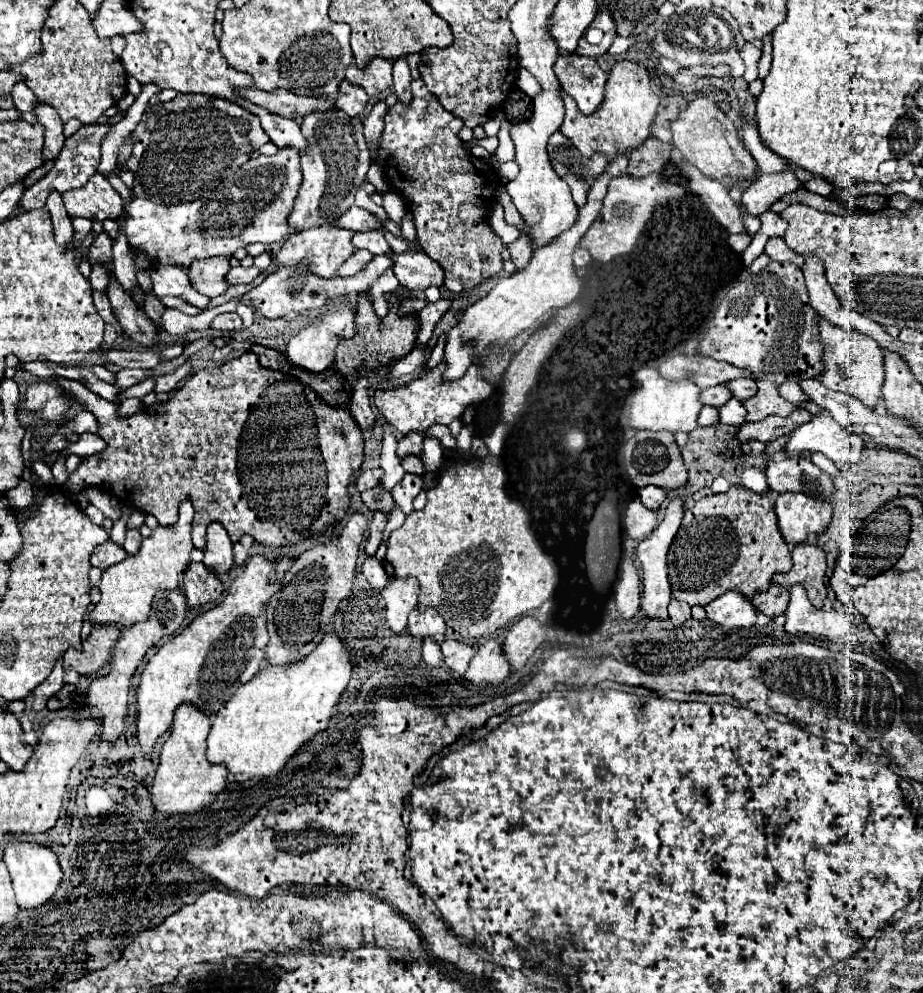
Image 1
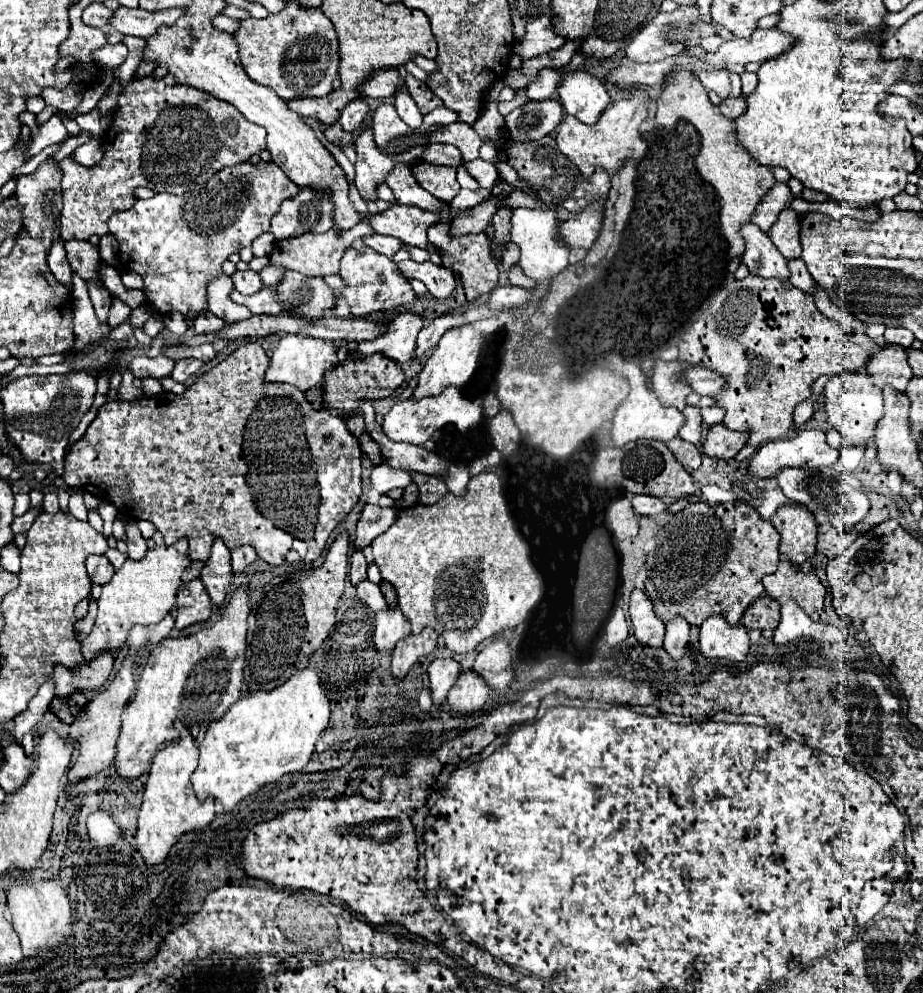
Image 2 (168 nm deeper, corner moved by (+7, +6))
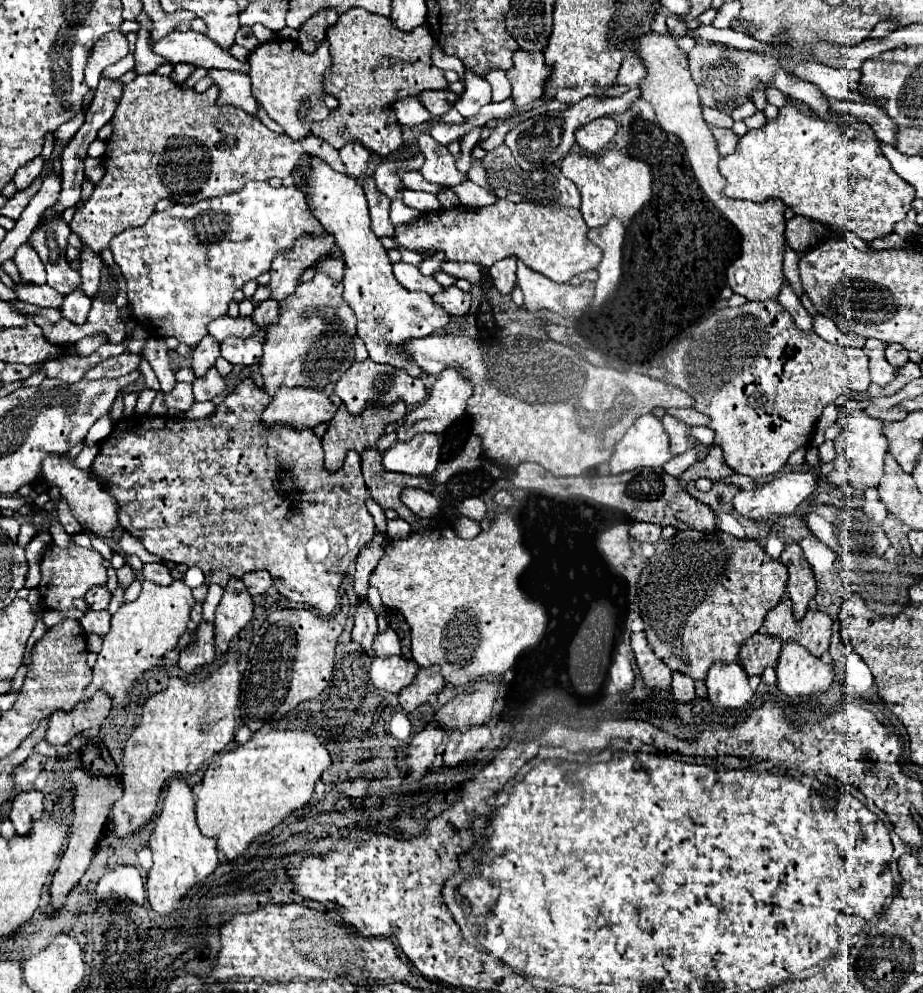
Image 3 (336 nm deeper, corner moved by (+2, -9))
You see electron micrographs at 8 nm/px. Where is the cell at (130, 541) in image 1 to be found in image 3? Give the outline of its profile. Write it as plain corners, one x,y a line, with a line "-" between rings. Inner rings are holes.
144,564
142,568
142,576
154,584
162,584
162,586
170,586
174,582
174,576
170,574
170,568
166,568
164,564

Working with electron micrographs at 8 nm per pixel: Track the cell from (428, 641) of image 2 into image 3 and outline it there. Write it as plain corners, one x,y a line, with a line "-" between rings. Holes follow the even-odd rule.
438,666
420,668
412,684
400,692
398,702
404,712
414,712
418,706
426,704
432,696
442,692
442,688
444,688
444,680
442,680

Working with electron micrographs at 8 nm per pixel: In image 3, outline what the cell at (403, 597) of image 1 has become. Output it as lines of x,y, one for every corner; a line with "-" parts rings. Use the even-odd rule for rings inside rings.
402,656
374,658
370,666
372,684
378,690
386,690
392,694
400,694
400,690
414,680
416,672
418,672
418,666
414,664
414,660
406,660

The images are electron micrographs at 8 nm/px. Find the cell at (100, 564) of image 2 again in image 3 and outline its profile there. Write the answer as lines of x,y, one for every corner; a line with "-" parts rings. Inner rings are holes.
90,588
90,592
86,592
84,596
86,604
90,606
90,610
106,610
108,602
110,602
110,592
104,588

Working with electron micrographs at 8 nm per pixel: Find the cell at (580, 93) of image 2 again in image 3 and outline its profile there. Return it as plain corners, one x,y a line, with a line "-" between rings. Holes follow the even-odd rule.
598,118
578,128
576,144
582,152
596,156
608,148
608,144
614,140
614,134
616,134
616,122
612,118

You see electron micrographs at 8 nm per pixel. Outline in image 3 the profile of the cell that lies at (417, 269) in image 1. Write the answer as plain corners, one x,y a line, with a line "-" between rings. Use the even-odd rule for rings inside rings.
450,286
442,294
436,294
434,302
440,304
450,316
466,316
470,310
472,296
468,292
458,290
456,286

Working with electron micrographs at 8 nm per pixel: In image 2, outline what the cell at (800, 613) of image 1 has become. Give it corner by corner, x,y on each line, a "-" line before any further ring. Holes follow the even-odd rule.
781,599
781,619
773,633
773,641
777,645
785,645
789,641
819,641
819,643
841,643
849,637
847,629
835,627
831,623
811,621
809,615
797,605
793,599

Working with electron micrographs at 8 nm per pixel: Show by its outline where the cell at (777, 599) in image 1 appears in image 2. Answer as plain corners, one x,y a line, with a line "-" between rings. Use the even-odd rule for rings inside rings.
769,595
755,599
743,613
741,623
747,629
775,629
779,623
779,601

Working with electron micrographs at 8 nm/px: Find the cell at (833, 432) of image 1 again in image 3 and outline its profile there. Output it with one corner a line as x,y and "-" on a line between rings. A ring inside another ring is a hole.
782,472
760,490
740,490
732,506
748,520
766,520
768,516
788,516
814,492
814,472

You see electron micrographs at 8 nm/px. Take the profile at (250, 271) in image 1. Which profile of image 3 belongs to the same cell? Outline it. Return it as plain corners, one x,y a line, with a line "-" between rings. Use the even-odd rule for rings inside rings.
274,300
262,302
260,306
254,308
252,320
254,320
254,324
258,324
260,332
266,332
268,326
278,324
278,304
274,304

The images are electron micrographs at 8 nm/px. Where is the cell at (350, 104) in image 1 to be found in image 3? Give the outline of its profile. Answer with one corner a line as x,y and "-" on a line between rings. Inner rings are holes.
346,144
342,150
340,150
340,158
346,166
346,176
350,178
362,178
364,172
366,172
366,166
368,166
368,158
370,158
370,152
366,148
362,148
360,144

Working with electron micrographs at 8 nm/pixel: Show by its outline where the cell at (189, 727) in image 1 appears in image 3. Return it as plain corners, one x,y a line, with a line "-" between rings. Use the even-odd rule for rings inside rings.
176,778
170,782
166,788
166,798
160,816
156,818
156,828
150,838
150,850
154,854
154,866
148,872
148,882
146,882
146,892
148,892
148,902
150,906
162,914
168,916
174,912
184,896
188,896
190,888
204,880
208,874
212,874
218,866
218,854
216,854
216,844
214,840
202,836
198,824
196,824
196,814
194,814
194,798
192,798
192,788

